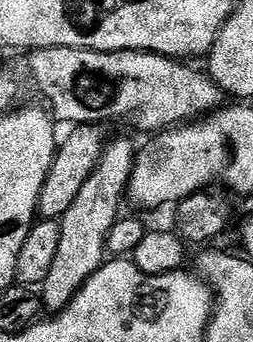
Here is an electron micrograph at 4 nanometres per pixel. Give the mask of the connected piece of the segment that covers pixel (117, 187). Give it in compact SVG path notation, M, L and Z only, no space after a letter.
M109 139L94 174L90 174L86 186L78 190L78 198L74 198L70 210L66 210L66 214L60 217L62 242L54 258L54 267L39 289L43 307L49 313L55 314L70 306L86 281L105 263L108 235L121 215L120 207L126 204L128 183L136 165L137 151L138 144L132 140Z

